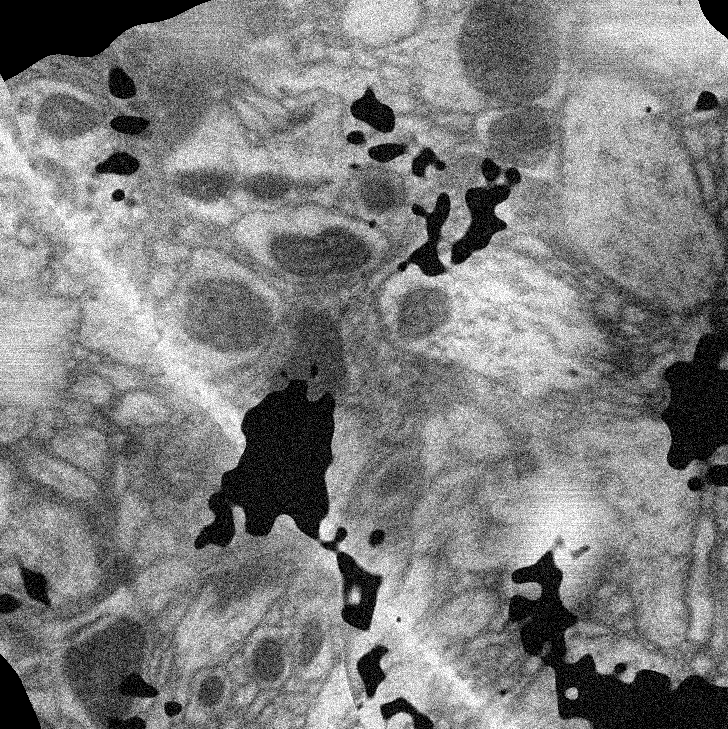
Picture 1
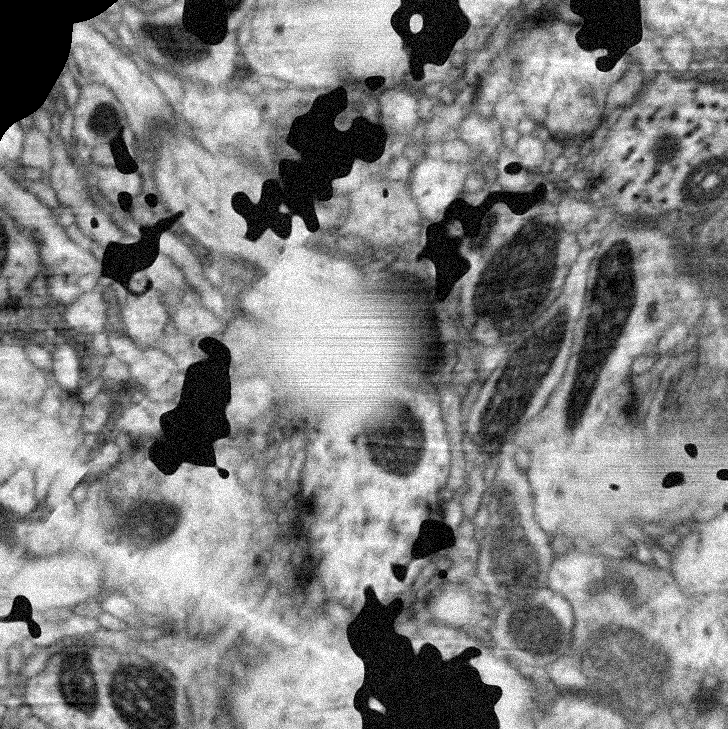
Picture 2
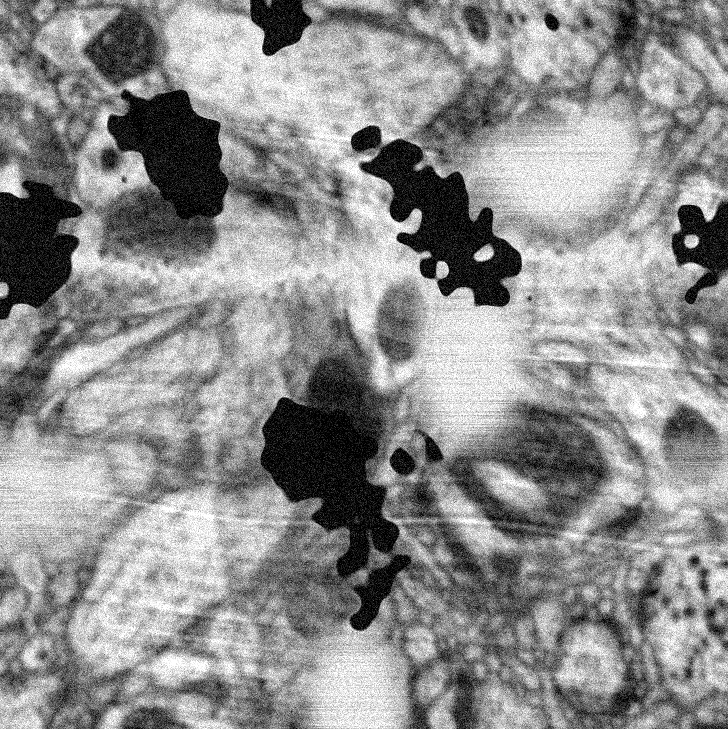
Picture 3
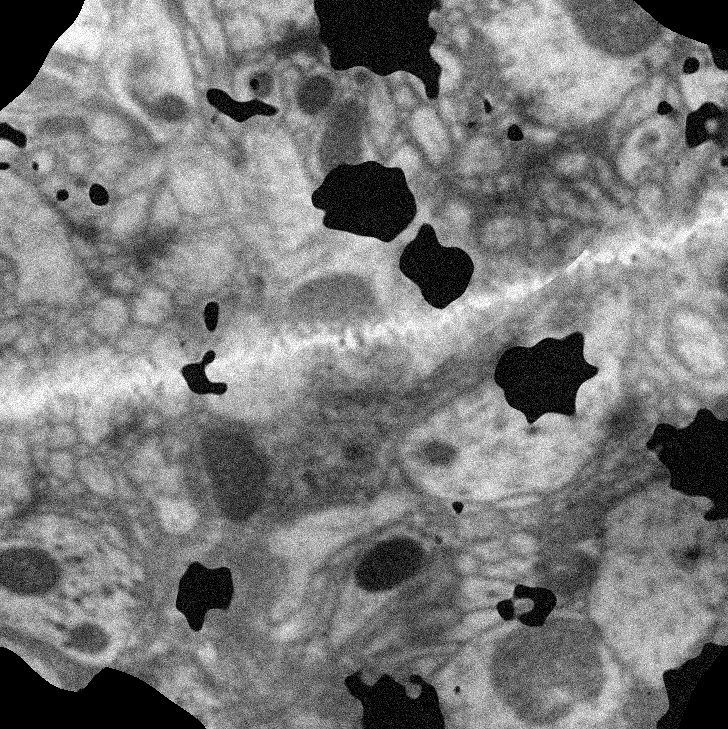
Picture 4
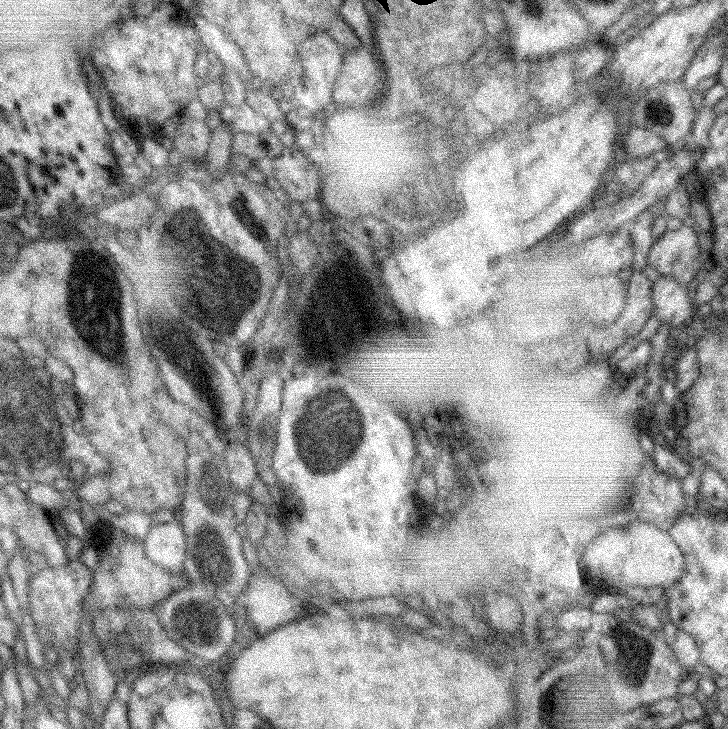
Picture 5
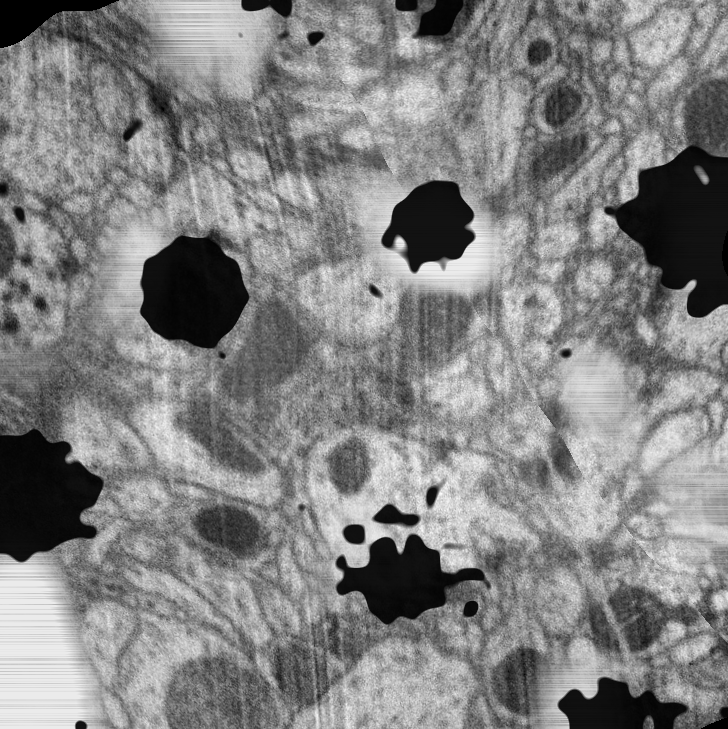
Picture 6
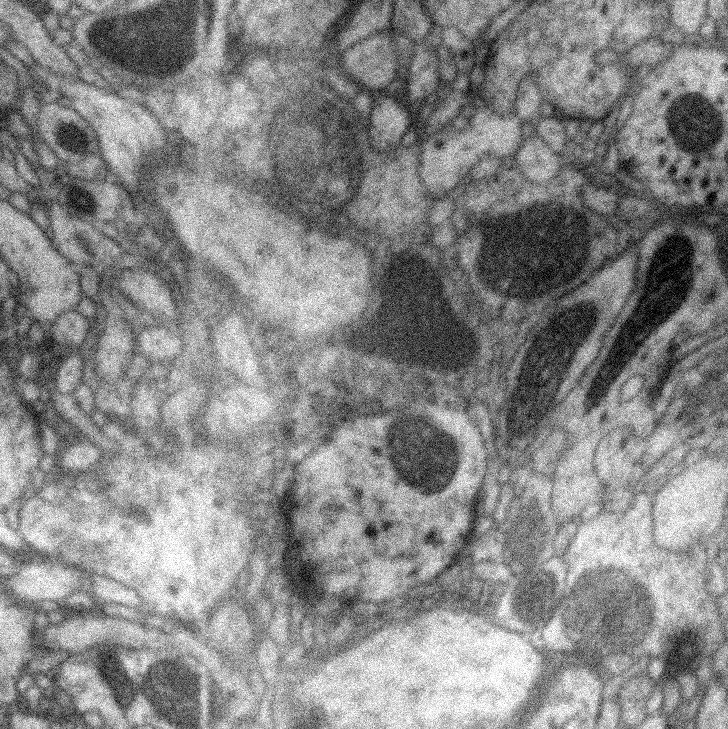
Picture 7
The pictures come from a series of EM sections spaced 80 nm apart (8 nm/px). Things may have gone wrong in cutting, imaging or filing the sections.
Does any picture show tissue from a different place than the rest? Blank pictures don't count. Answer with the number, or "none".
none

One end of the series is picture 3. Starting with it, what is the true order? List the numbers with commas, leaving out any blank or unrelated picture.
3, 5, 2, 7, 1, 6, 4

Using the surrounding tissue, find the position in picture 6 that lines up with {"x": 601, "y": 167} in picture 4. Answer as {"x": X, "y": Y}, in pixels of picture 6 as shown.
{"x": 637, "y": 412}

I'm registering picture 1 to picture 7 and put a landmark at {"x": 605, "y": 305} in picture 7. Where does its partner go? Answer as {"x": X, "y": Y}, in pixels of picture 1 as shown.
{"x": 255, "y": 232}

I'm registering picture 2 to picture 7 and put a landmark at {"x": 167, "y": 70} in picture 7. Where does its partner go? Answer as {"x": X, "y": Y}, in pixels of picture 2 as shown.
{"x": 190, "y": 73}

